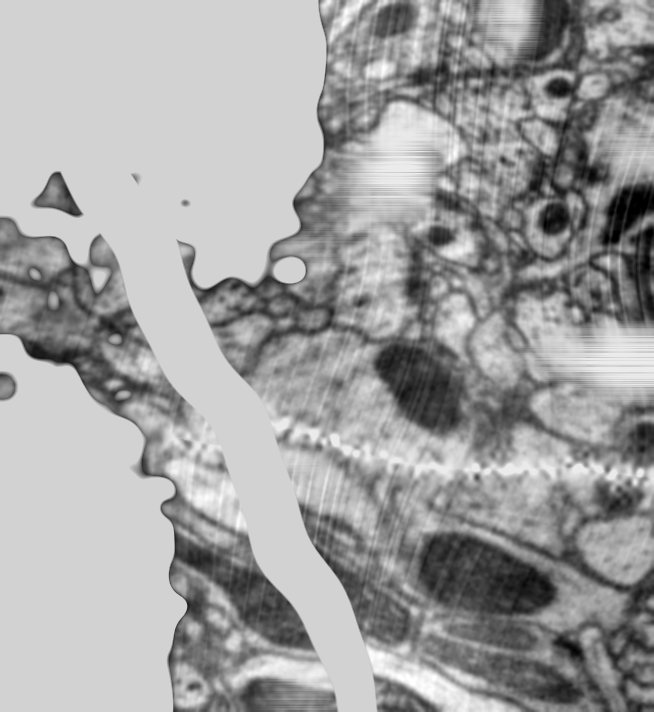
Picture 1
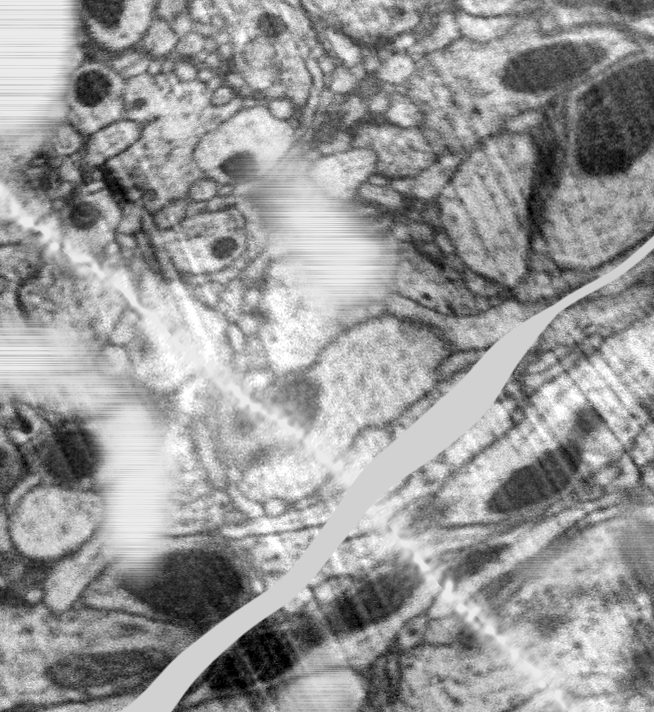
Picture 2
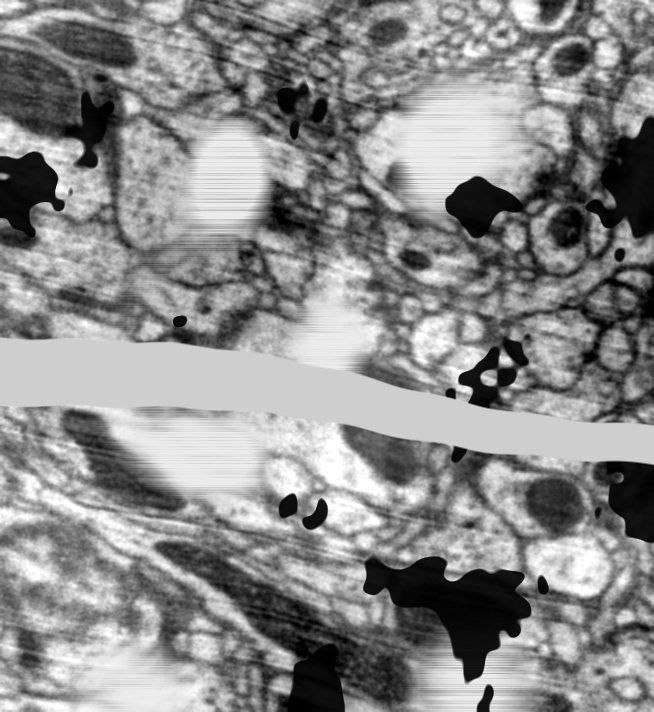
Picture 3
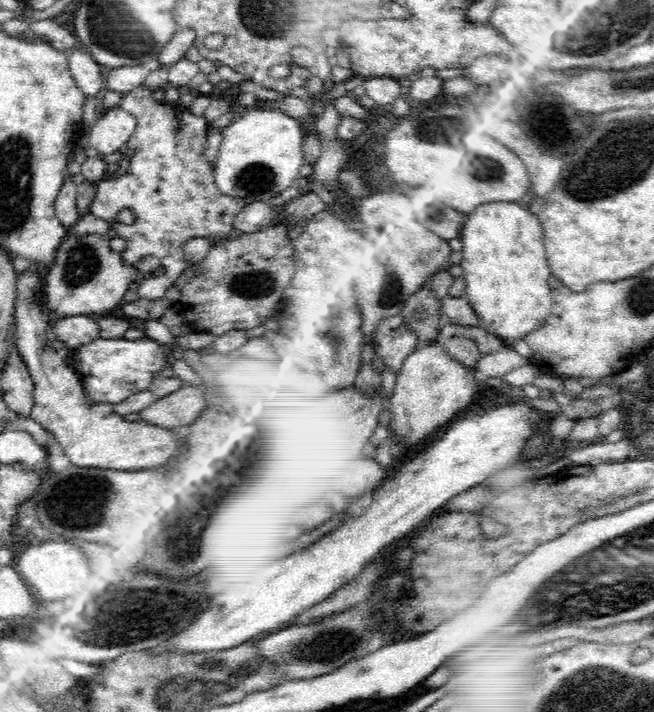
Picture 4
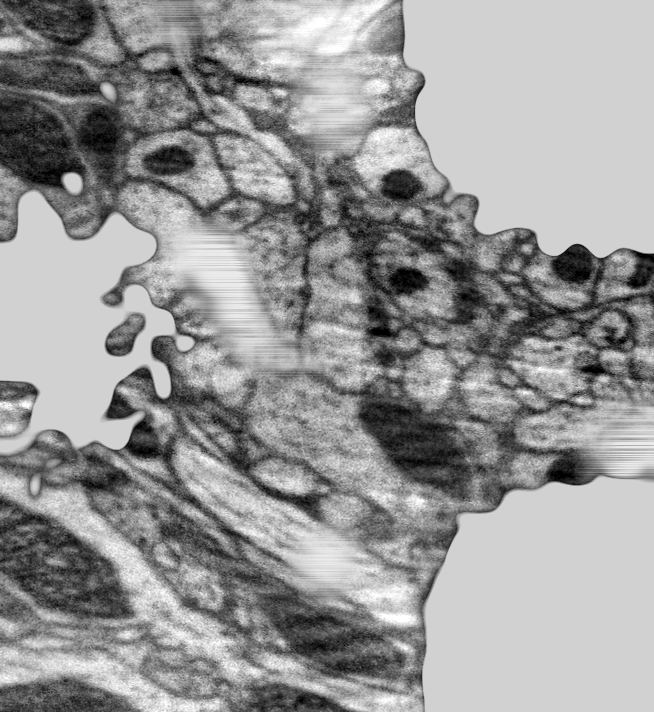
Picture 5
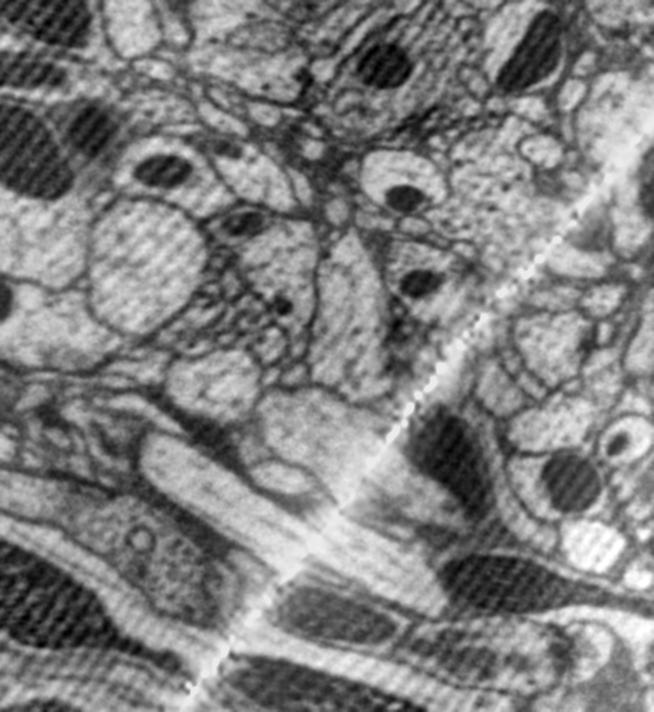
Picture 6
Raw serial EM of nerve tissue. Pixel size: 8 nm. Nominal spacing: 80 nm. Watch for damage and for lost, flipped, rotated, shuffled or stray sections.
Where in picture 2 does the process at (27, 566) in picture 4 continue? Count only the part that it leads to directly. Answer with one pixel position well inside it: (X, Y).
(48, 522)

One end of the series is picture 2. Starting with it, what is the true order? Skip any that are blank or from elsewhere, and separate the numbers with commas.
2, 3, 1, 5, 6, 4

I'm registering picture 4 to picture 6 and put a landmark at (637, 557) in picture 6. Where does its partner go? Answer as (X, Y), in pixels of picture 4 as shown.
(10, 577)

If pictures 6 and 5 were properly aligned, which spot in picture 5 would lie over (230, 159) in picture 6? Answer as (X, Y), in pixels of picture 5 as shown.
(225, 150)

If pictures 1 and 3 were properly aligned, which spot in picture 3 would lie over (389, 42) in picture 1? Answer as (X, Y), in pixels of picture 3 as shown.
(387, 51)

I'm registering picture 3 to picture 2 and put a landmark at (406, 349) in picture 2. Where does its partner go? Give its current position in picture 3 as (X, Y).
(245, 325)

